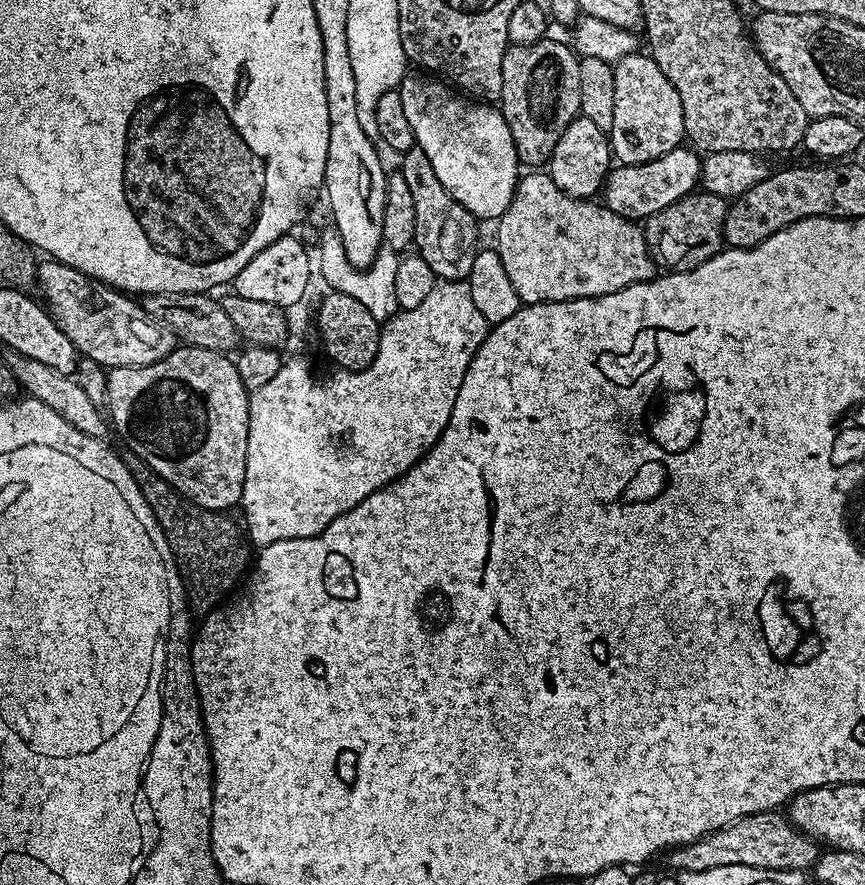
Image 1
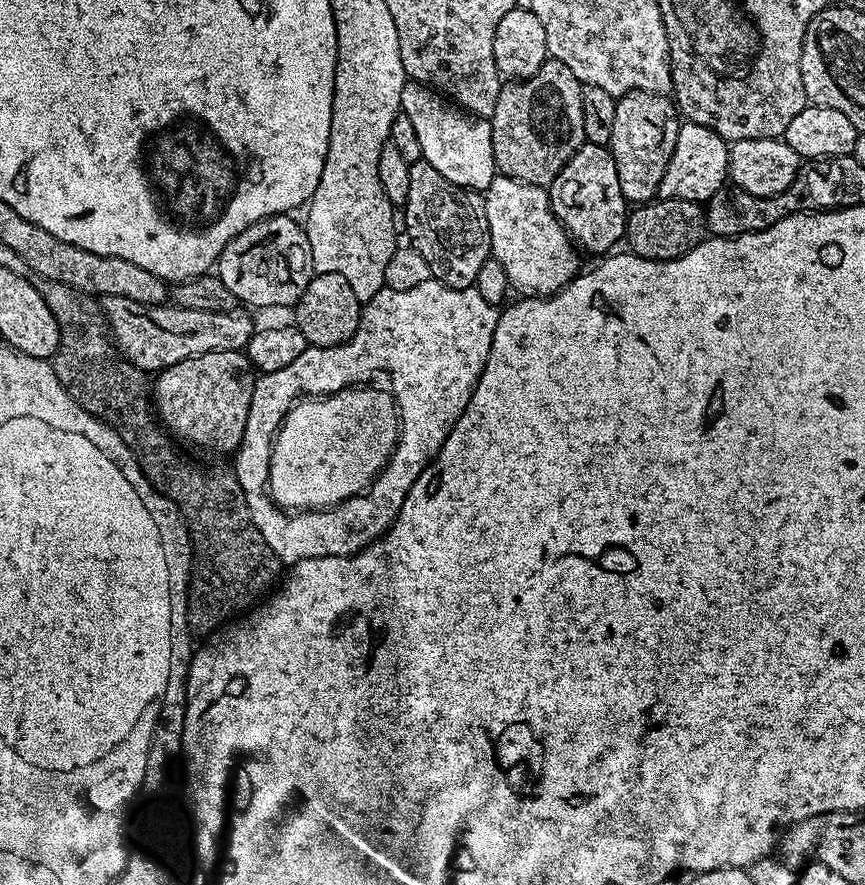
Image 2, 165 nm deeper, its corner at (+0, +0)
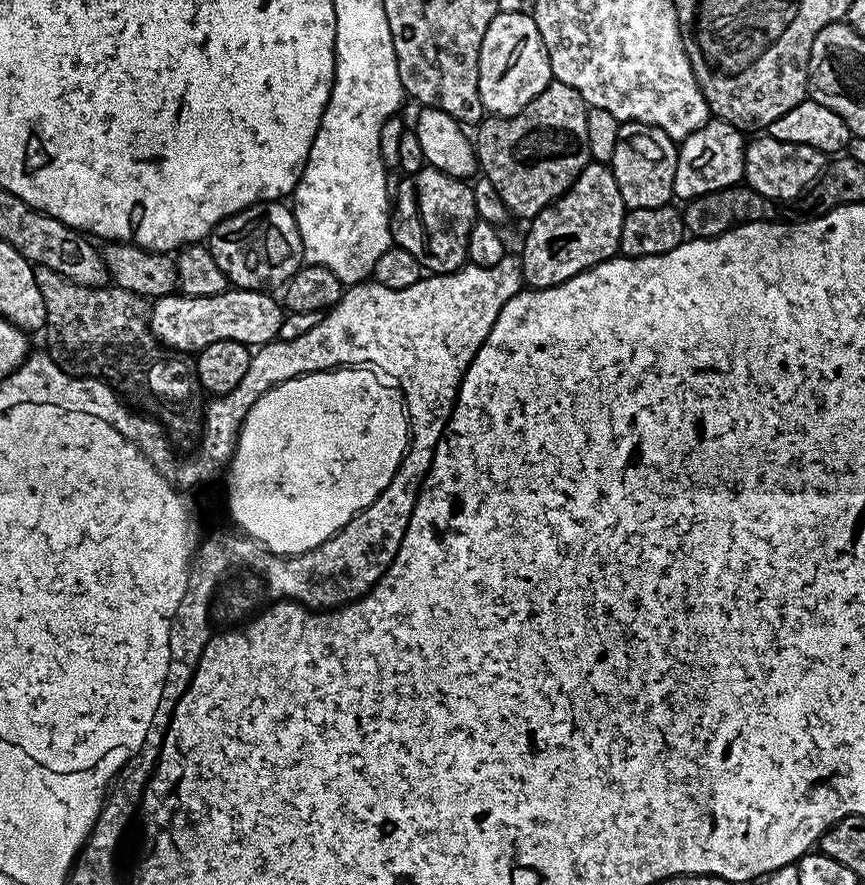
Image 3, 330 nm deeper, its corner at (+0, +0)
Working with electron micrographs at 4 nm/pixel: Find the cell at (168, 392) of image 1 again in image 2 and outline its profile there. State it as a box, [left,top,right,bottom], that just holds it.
[150,351,254,453]

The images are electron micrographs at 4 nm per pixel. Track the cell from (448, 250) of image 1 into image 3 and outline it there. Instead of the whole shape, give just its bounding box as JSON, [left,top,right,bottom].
[390,166,478,274]

